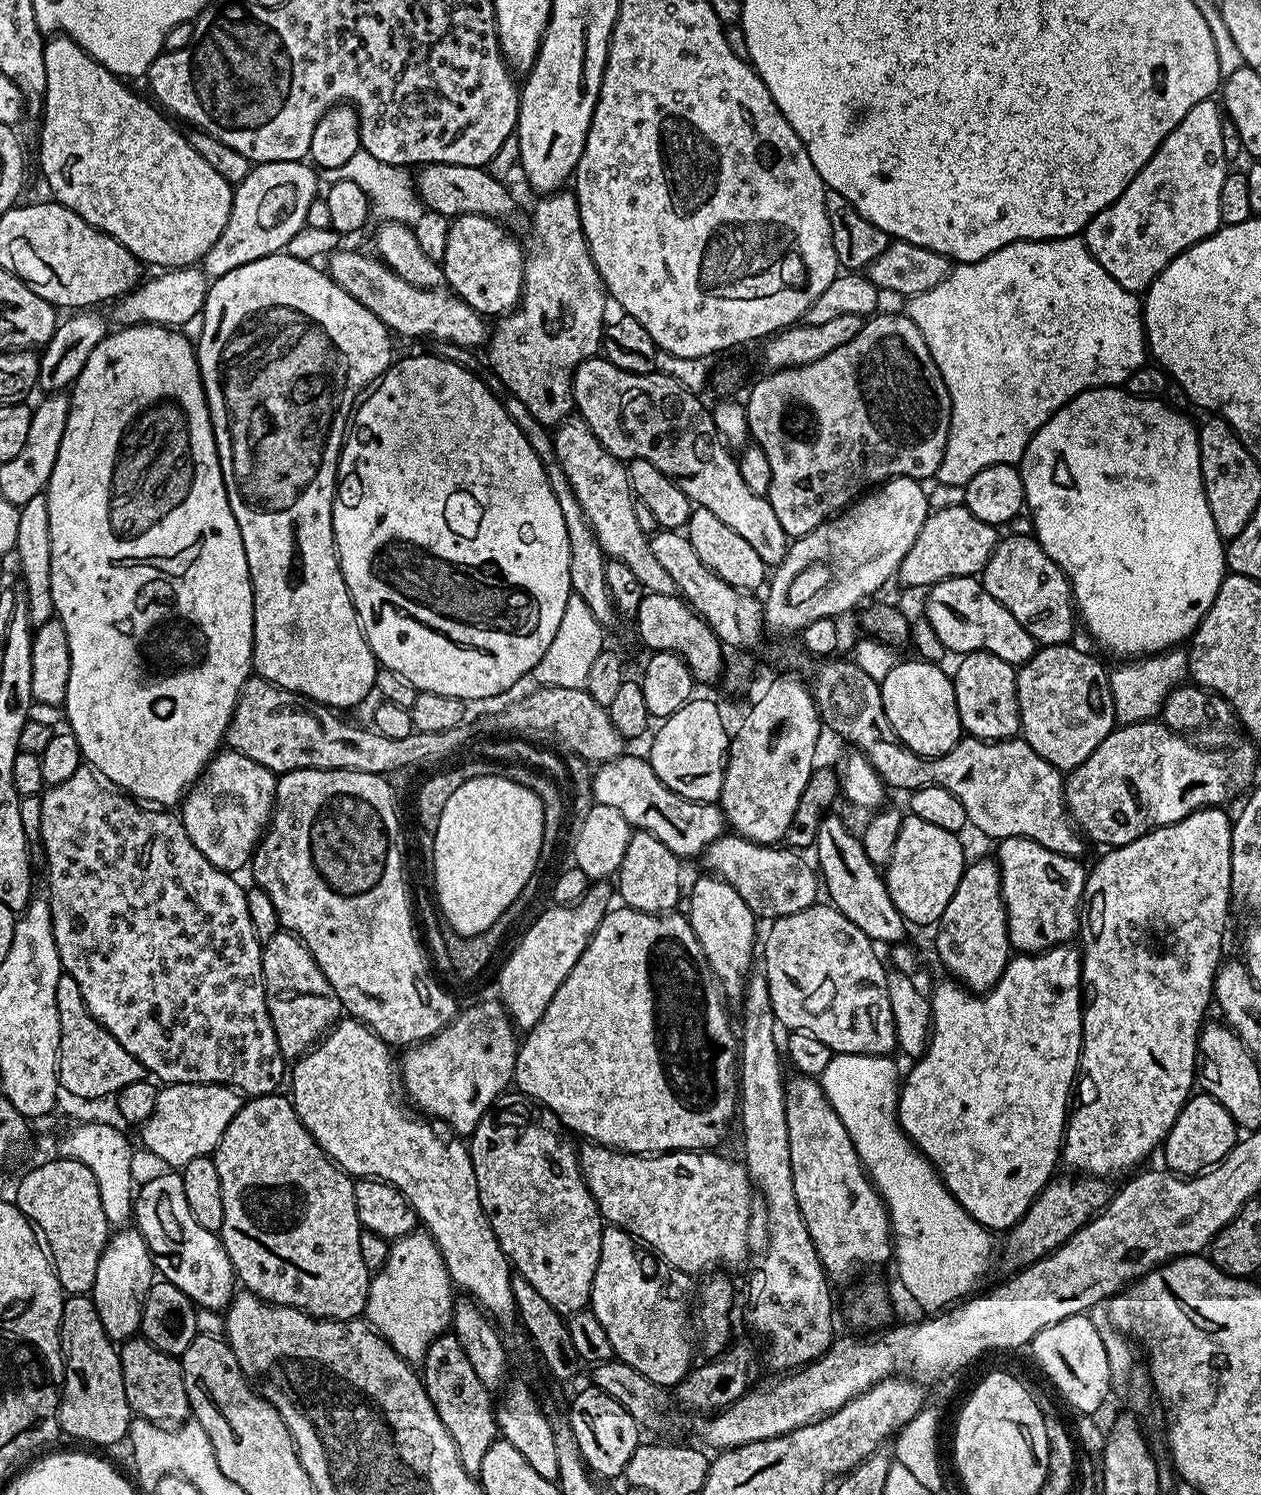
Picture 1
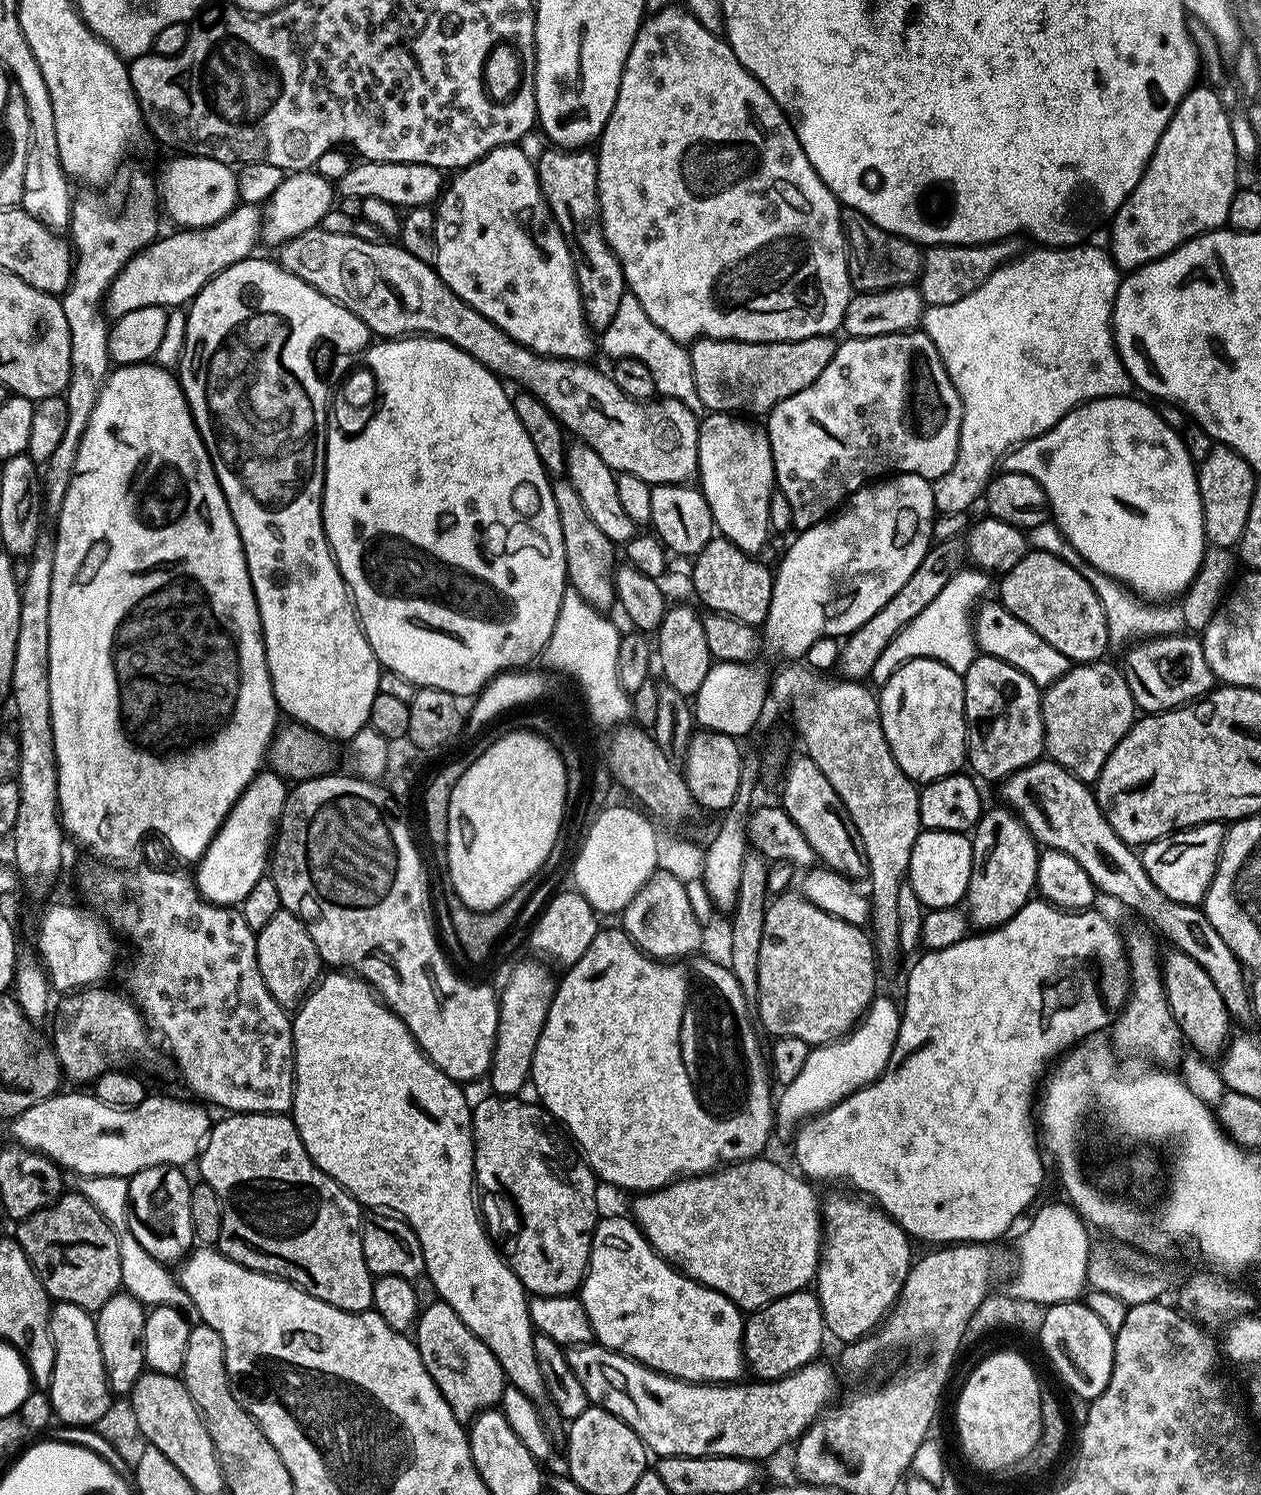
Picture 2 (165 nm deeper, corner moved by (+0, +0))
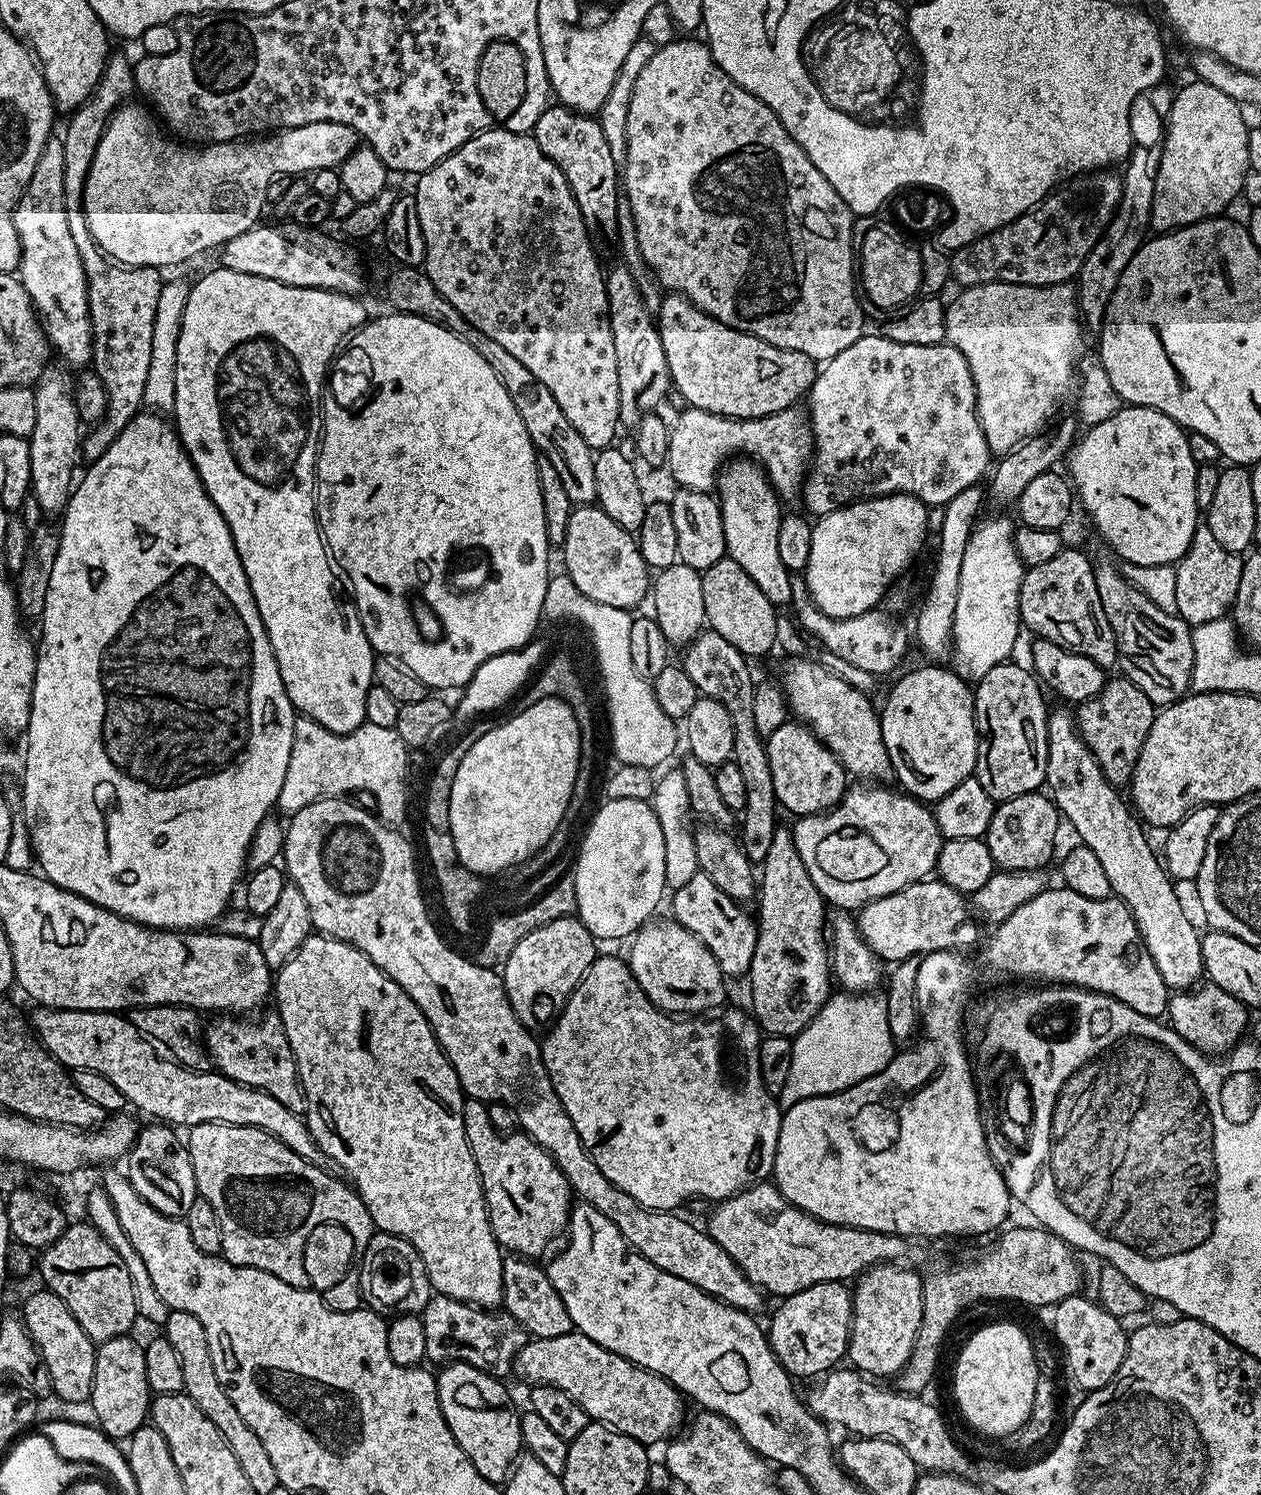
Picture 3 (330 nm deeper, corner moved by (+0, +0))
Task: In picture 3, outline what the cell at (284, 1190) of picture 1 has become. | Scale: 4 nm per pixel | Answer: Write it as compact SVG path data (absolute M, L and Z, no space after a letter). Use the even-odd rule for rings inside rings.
M195 1124L187 1129L186 1143L194 1166L197 1193L214 1206L218 1222L222 1222L225 1260L269 1272L290 1286L307 1289L313 1287L312 1280L320 1280L328 1271L341 1268L344 1273L328 1289L323 1289L324 1301L339 1312L361 1307L360 1260L374 1235L374 1222L356 1191L343 1179L335 1180L330 1173L323 1172L321 1165L298 1158L278 1138L250 1126Z

